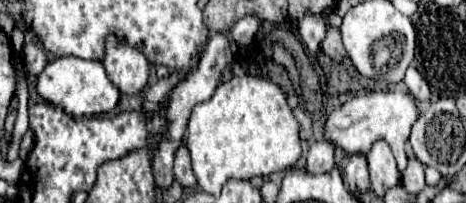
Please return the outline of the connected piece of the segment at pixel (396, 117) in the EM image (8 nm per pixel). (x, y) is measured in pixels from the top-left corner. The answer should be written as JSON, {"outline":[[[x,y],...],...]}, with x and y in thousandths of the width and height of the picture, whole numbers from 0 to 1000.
{"outline":[[[796,448],[788,468],[758,478],[736,527],[710,547],[710,567],[697,596],[697,635],[702,635],[702,685],[719,724],[732,724],[745,764],[753,764],[762,744],[766,754],[792,754],[792,734],[805,704],[805,685],[826,685],[843,734],[843,764],[848,764],[848,793],[852,793],[852,833],[869,842],[873,764],[869,764],[865,714],[878,685],[878,645],[882,645],[882,626],[886,626],[895,576],[899,576],[899,527],[895,527],[895,498],[882,488],[878,458],[861,458],[861,448]]]}

